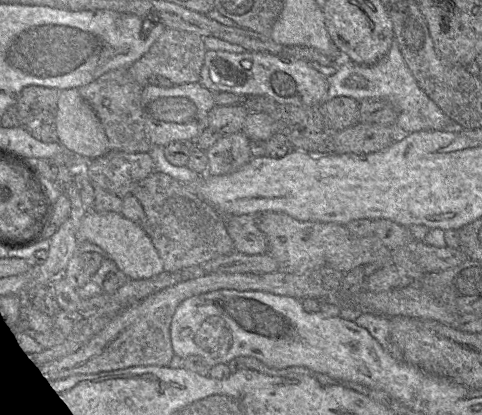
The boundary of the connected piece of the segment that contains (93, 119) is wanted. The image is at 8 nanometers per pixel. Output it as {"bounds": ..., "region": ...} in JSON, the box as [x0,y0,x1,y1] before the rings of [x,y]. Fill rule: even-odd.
{"bounds":[54,88,109,159],"region":[[[78,88],[63,89],[59,92],[54,125],[58,142],[72,153],[93,159],[109,152],[104,127],[93,108],[79,93]]]}

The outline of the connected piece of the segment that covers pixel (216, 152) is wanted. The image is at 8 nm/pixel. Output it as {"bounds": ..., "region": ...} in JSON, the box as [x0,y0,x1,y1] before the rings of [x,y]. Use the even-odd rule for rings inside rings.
{"bounds":[206,132,252,175],"region":[[[243,132],[223,135],[206,151],[209,159],[206,175],[227,175],[239,170],[252,159],[249,143]]]}

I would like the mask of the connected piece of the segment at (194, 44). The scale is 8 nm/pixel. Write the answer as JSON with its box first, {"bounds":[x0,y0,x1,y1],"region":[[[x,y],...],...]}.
{"bounds":[128,28,206,88],"region":[[[167,28],[150,49],[128,68],[133,78],[143,88],[150,84],[151,78],[156,76],[167,78],[174,86],[199,83],[206,51],[202,36]]]}

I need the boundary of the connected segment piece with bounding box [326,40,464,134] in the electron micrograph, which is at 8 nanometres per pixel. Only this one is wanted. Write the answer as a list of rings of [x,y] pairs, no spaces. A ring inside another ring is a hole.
[[[393,40],[386,55],[372,65],[356,64],[341,56],[339,58],[338,71],[334,75],[328,76],[327,81],[329,88],[326,100],[345,96],[351,97],[358,102],[367,98],[384,99],[390,102],[397,113],[395,126],[400,133],[409,134],[422,130],[464,129],[446,116],[436,103],[419,87],[417,81],[406,65],[395,40]],[[352,74],[358,74],[360,77],[364,78],[365,87],[348,86],[345,82]]]

